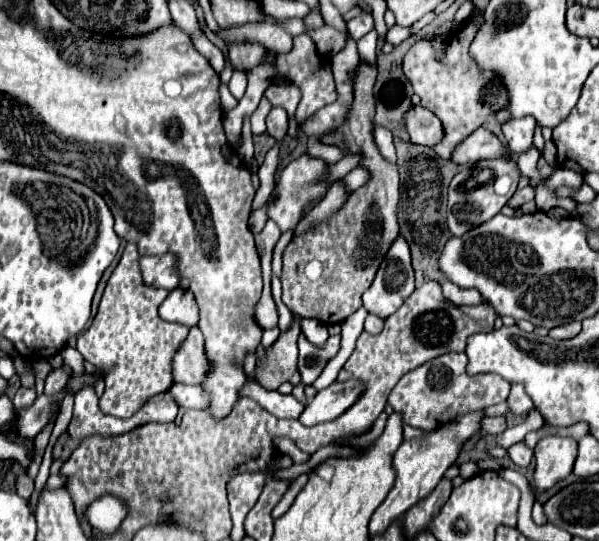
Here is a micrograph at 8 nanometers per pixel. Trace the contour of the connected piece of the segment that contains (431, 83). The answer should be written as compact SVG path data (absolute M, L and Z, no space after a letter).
M481 18L477 20L477 24L467 24L459 32L455 32L453 42L449 42L447 54L441 60L435 58L433 48L427 40L413 44L403 58L403 72L411 80L415 94L419 94L421 106L435 106L433 110L445 126L445 138L435 146L435 152L445 160L453 156L453 150L459 142L463 142L473 130L483 124L485 116L489 116L493 110L507 108L507 92L503 90L501 78L493 72L481 72L467 52L471 40L475 38L479 22Z

